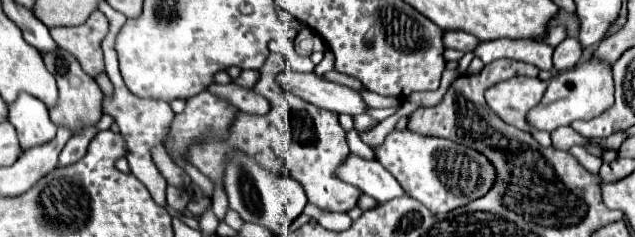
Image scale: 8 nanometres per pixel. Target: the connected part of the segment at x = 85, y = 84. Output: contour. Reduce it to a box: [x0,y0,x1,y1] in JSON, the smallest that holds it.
[41,49,103,133]

